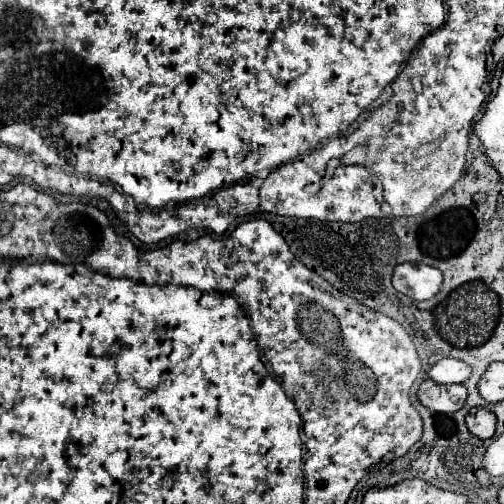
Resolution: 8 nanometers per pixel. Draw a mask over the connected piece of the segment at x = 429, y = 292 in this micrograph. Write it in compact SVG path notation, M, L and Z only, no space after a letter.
M397 264L393 270L393 286L397 292L413 300L429 300L441 288L441 270L425 264Z

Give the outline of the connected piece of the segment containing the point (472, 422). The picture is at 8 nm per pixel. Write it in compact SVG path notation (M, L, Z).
M471 408L465 418L465 424L473 436L487 440L487 438L493 438L493 434L495 434L497 418L487 408Z

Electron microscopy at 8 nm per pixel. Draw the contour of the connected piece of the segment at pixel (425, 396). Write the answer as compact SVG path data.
M423 380L419 390L417 390L417 398L423 406L427 406L433 412L441 412L441 414L451 414L463 408L465 398L467 398L467 390L463 384L437 384L433 380Z

